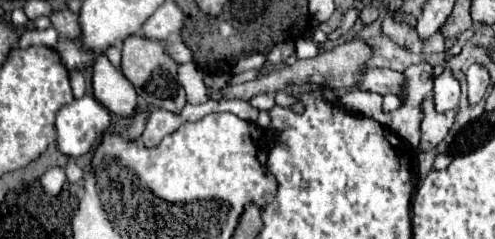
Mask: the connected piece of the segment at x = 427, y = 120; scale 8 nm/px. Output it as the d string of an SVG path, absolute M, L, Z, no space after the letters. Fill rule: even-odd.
M432 99L424 101L424 119L420 125L422 131L422 141L420 141L420 151L428 153L432 151L450 131L454 123L456 111L446 111L446 113L436 113Z

